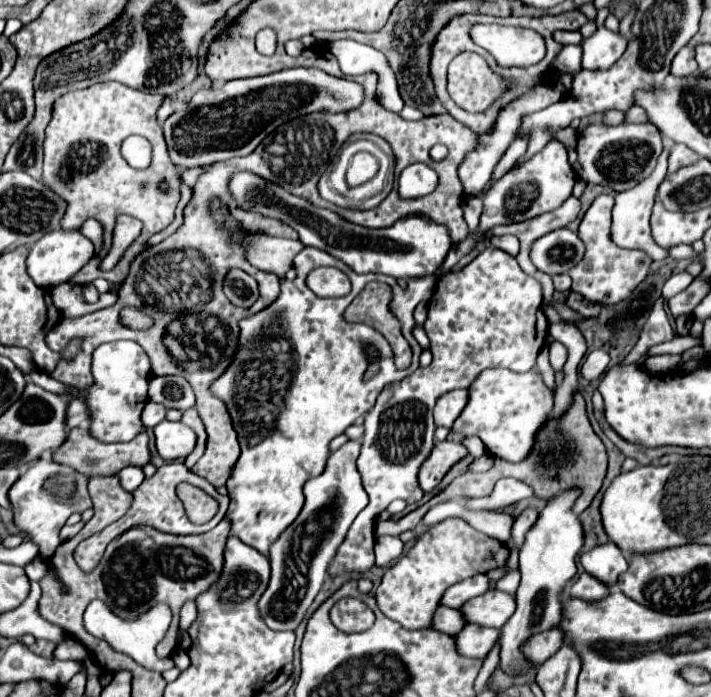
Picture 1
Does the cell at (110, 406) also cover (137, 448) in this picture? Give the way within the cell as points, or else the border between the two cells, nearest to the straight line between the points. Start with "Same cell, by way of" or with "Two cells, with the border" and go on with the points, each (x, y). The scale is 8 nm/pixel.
Two cells, with the border (86, 427), (91, 433), (92, 439), (100, 440), (106, 444), (130, 442), (139, 434), (145, 432)

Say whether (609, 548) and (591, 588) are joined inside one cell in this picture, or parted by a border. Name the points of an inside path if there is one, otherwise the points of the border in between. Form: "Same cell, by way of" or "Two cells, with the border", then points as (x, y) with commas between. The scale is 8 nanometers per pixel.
Two cells, with the border (585, 572), (592, 575), (592, 577), (599, 579), (600, 583), (604, 583), (604, 585), (607, 585), (610, 590)

